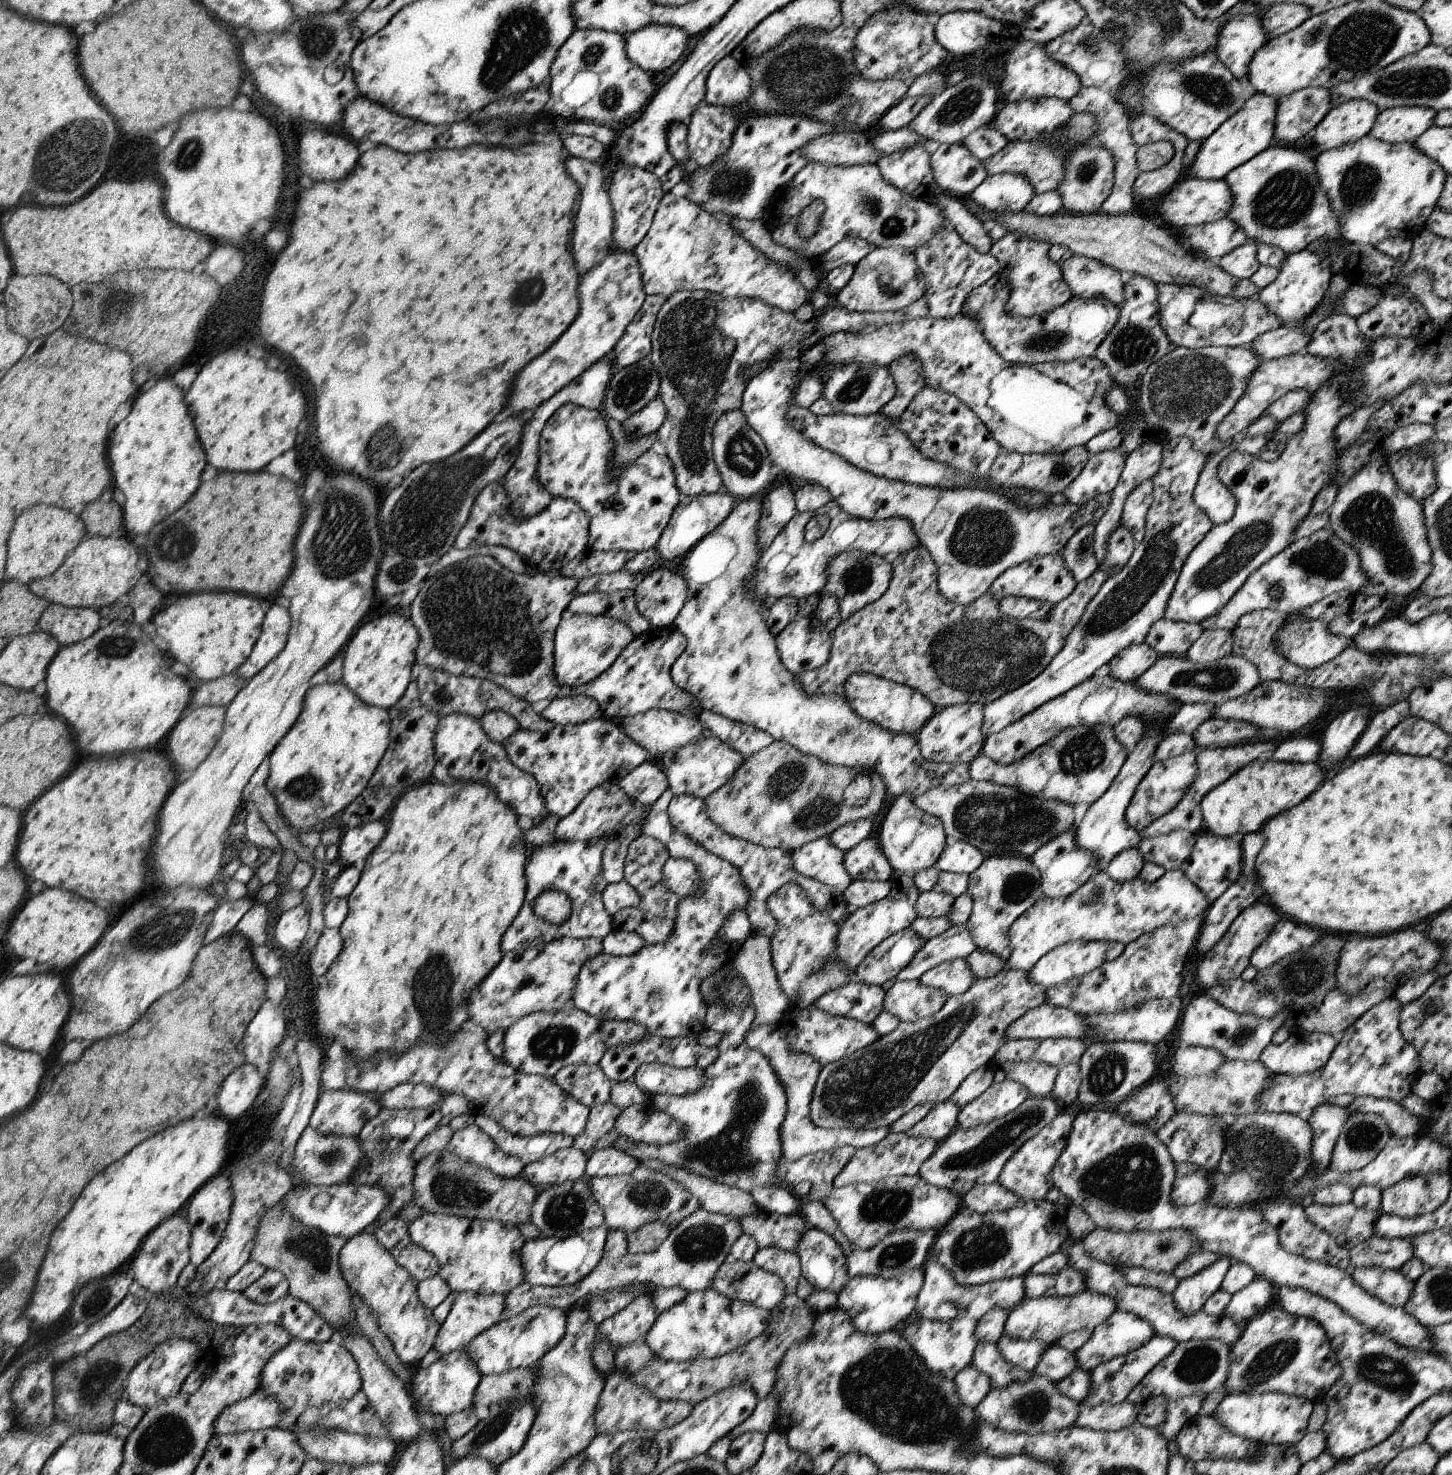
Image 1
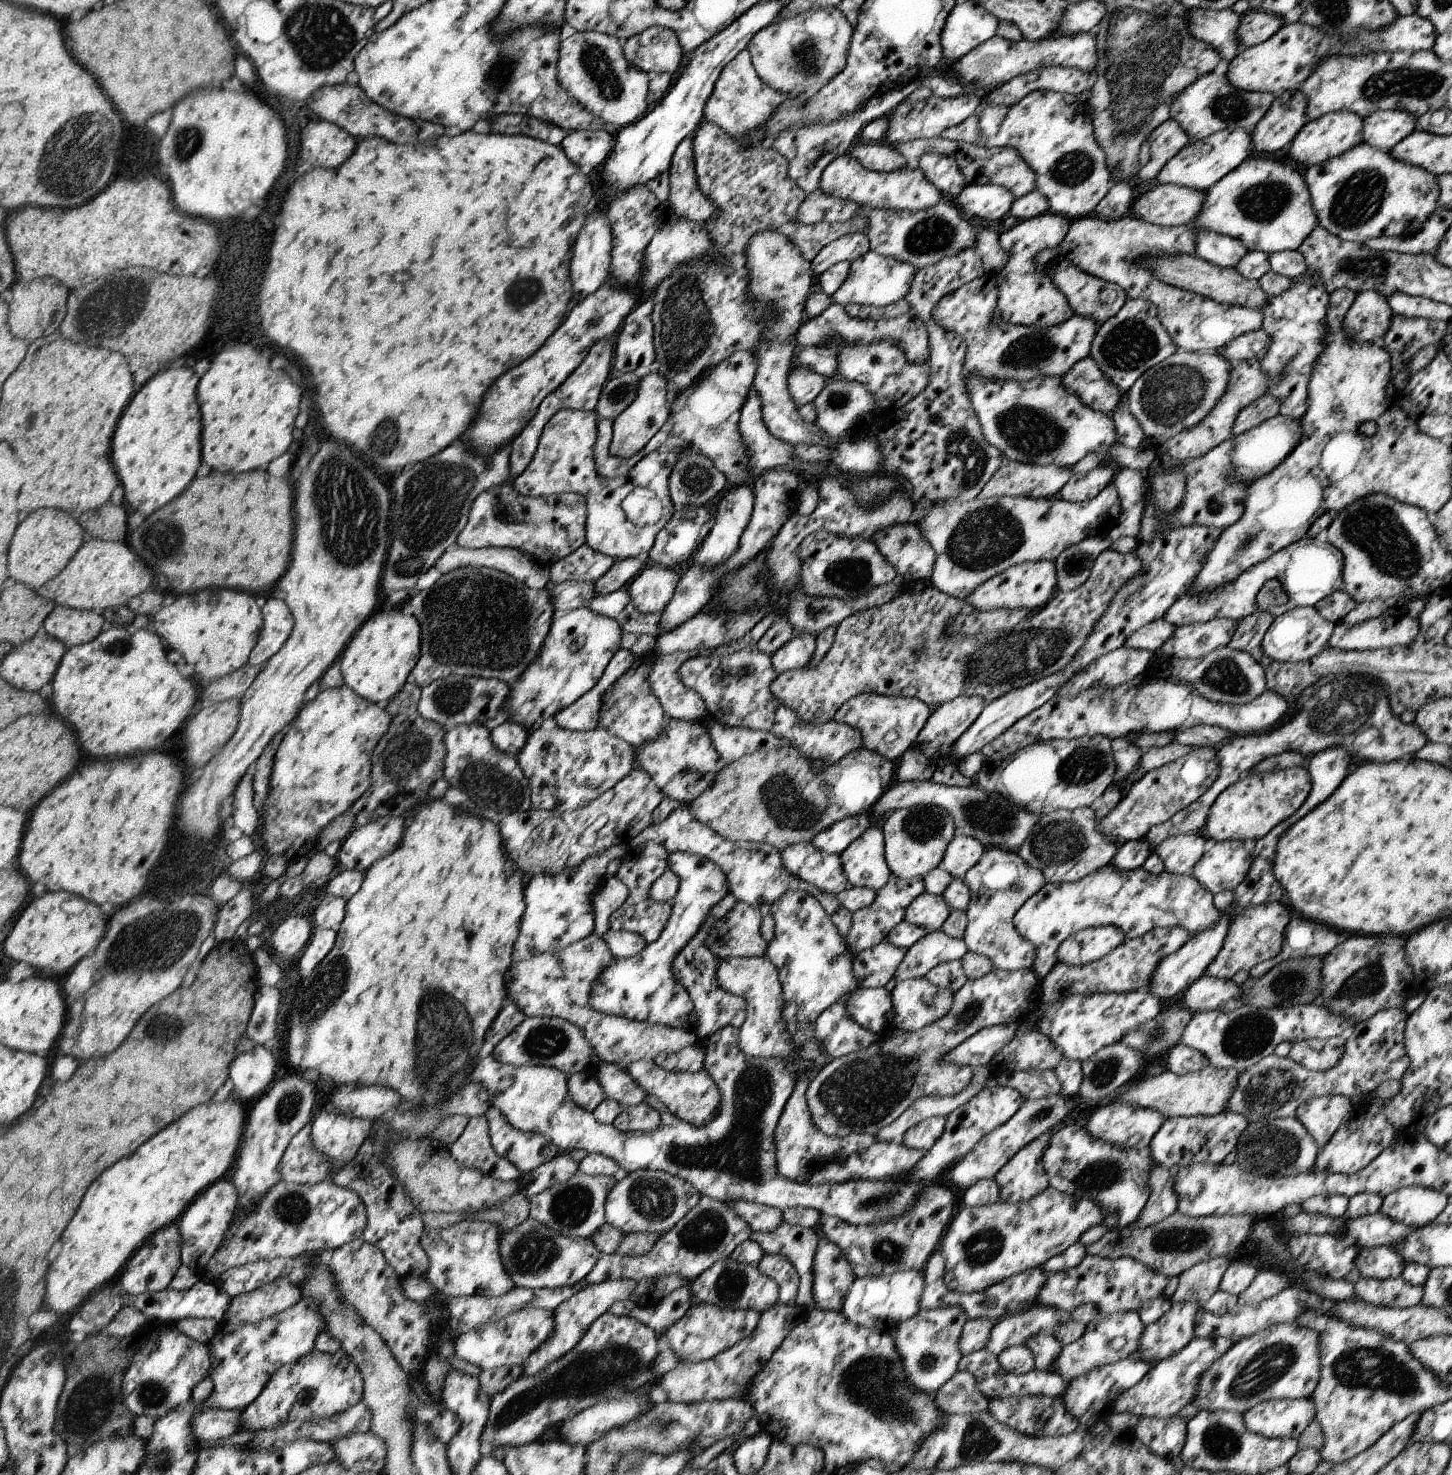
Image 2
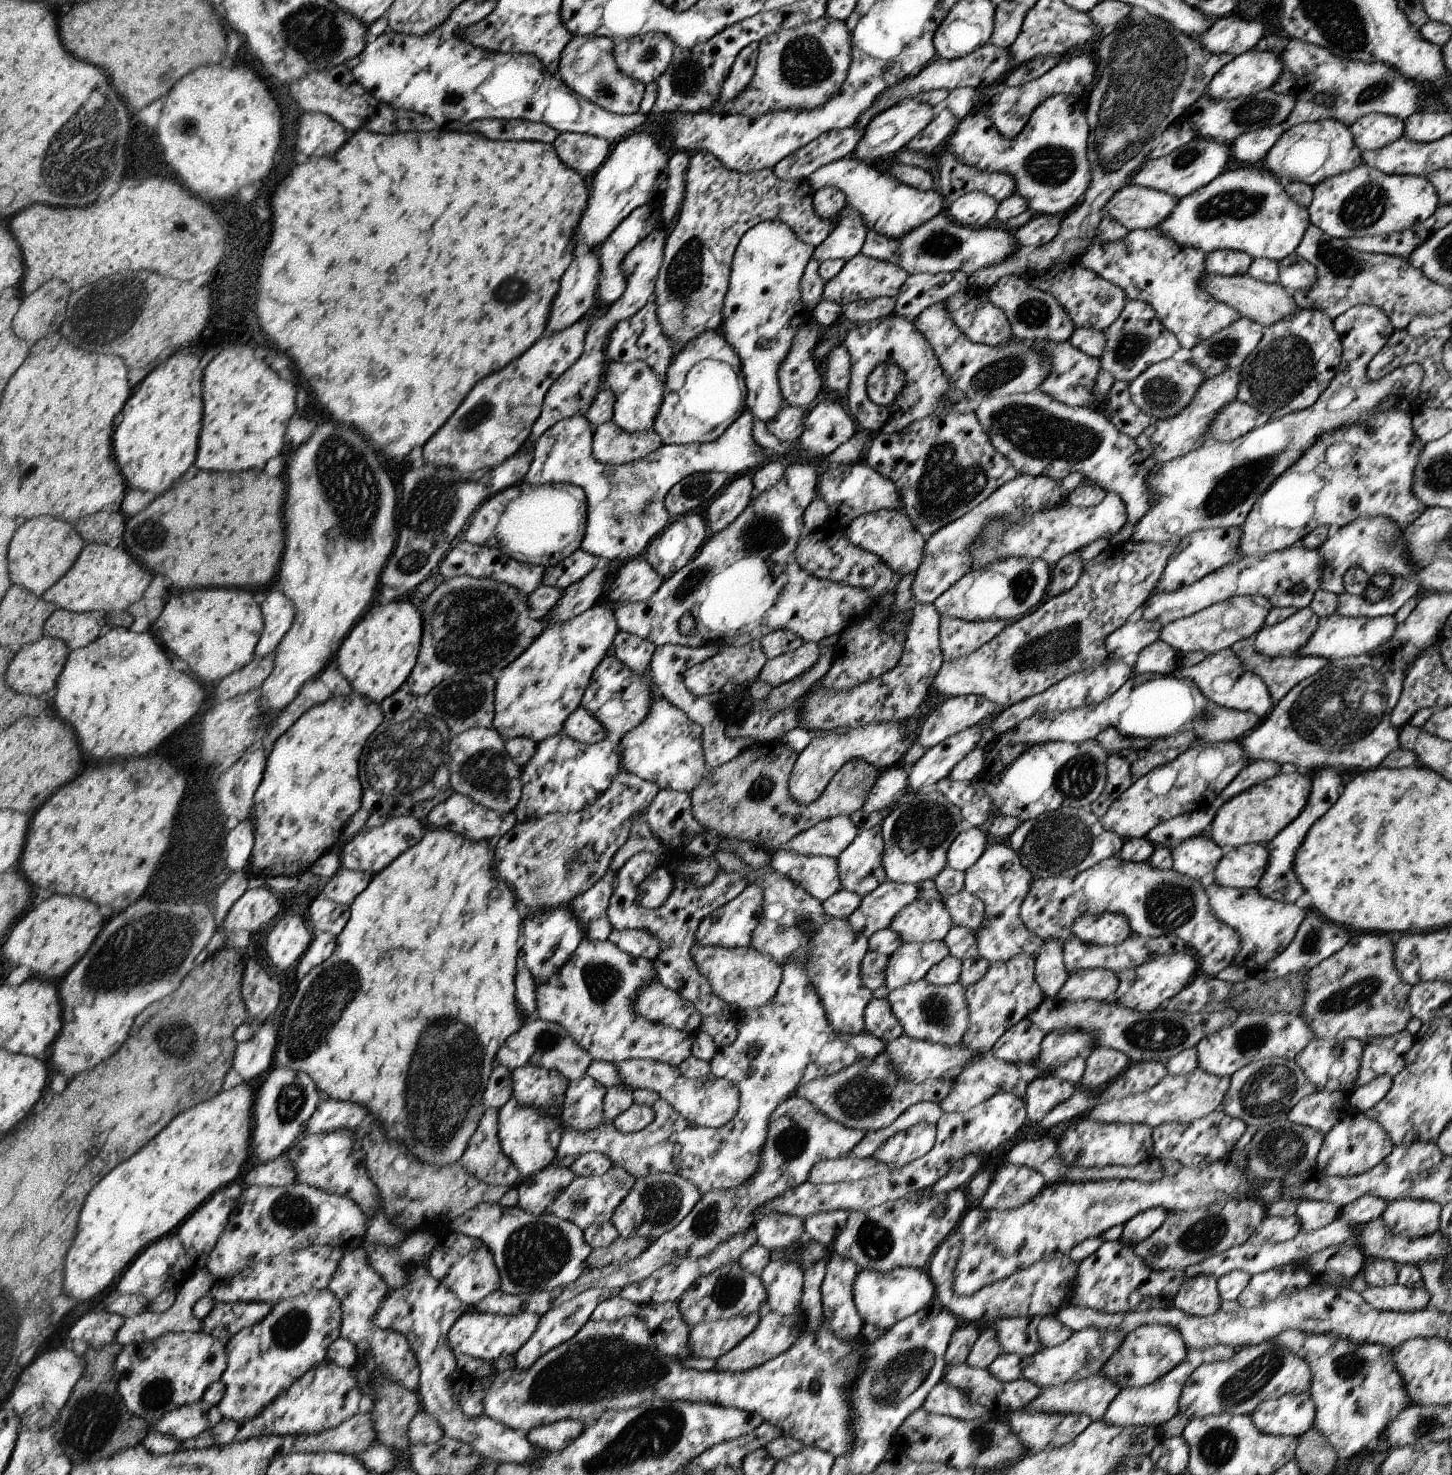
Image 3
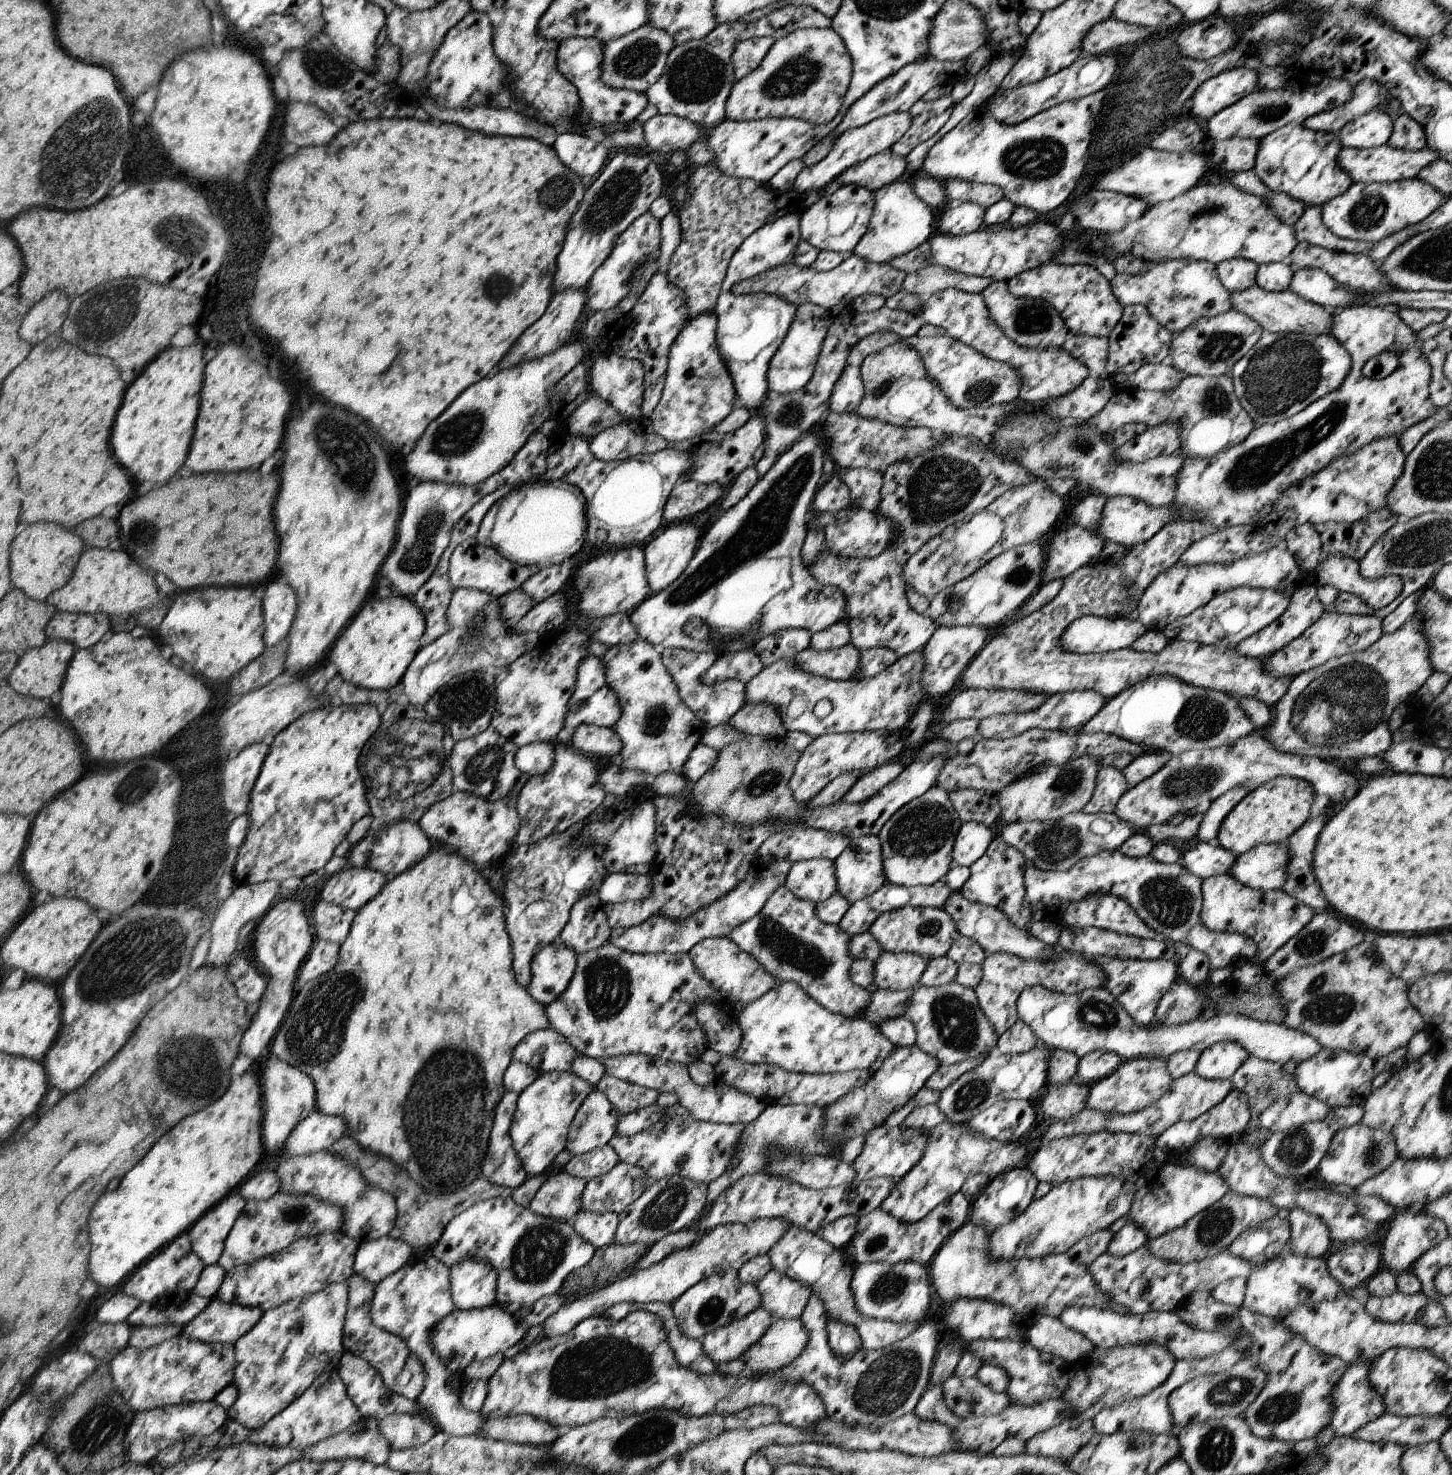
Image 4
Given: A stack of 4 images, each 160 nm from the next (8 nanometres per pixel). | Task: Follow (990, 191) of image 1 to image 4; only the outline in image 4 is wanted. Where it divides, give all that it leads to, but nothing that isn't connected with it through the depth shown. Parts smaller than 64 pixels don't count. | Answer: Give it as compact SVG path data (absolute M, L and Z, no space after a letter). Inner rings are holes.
M974 203L954 204L939 219L938 232L956 236L976 232L982 226L985 212Z

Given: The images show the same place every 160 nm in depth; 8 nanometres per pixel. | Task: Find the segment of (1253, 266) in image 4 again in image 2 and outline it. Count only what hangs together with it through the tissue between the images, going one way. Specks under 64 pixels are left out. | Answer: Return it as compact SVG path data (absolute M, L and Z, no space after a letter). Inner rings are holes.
M1196 230L1195 254L1215 267L1235 268L1249 251L1238 239L1228 235Z

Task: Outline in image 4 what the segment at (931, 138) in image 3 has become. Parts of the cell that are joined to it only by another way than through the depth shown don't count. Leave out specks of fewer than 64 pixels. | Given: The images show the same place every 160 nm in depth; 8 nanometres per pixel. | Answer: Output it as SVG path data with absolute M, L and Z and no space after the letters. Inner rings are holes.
M951 93L936 100L918 100L908 110L912 118L909 129L890 148L894 154L906 157L918 144L930 140L948 122L956 102Z

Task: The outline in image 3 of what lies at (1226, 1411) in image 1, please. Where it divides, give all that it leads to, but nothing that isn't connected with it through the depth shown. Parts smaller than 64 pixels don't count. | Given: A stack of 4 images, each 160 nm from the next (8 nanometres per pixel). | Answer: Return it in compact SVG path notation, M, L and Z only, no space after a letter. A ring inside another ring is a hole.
M1308 1388L1262 1401L1251 1415L1254 1426L1261 1433L1299 1437L1313 1427L1316 1409Z

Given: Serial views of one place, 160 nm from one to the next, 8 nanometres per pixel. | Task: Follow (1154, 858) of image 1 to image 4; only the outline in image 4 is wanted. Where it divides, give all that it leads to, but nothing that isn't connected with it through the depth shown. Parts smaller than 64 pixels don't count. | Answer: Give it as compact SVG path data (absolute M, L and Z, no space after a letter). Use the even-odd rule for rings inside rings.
M1194 840L1189 845L1182 846L1180 863L1190 871L1190 874L1207 879L1230 872L1236 859L1236 854L1217 842L1205 843Z

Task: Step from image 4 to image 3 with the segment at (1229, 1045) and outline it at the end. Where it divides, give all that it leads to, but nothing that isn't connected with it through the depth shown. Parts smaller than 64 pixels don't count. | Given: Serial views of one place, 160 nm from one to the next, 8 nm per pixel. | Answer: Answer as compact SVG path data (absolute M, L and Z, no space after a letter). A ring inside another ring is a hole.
M1250 1011L1239 1013L1239 1017L1228 1027L1218 1032L1204 1037L1196 1046L1198 1057L1198 1069L1217 1077L1231 1077L1236 1071L1240 1071L1243 1066L1251 1062L1268 1057L1284 1057L1288 1050L1301 1051L1312 1039L1313 1030L1309 1023L1301 1018L1299 1012L1276 1012L1261 1013L1260 1011Z

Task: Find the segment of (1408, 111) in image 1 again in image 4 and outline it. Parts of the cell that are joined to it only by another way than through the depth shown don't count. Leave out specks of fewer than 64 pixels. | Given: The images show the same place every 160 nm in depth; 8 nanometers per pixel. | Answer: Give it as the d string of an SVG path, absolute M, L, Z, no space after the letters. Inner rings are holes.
M1378 110L1358 115L1338 132L1343 147L1369 149L1386 145L1393 131L1394 120Z

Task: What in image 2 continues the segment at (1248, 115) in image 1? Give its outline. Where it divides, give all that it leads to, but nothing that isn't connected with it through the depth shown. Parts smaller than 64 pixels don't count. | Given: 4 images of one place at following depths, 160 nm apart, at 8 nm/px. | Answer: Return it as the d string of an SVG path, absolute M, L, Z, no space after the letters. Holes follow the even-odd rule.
M1243 129L1218 131L1210 136L1192 140L1162 166L1156 178L1160 185L1180 185L1187 189L1207 191L1213 184L1248 159L1250 143L1251 133Z

